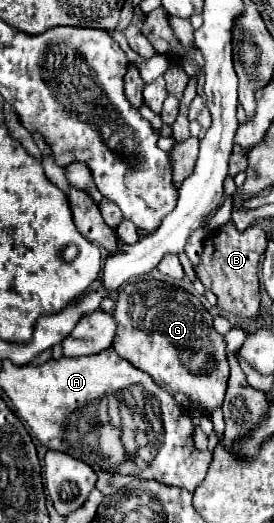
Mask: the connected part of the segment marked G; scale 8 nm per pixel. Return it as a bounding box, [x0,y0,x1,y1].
[113,281,229,411]

